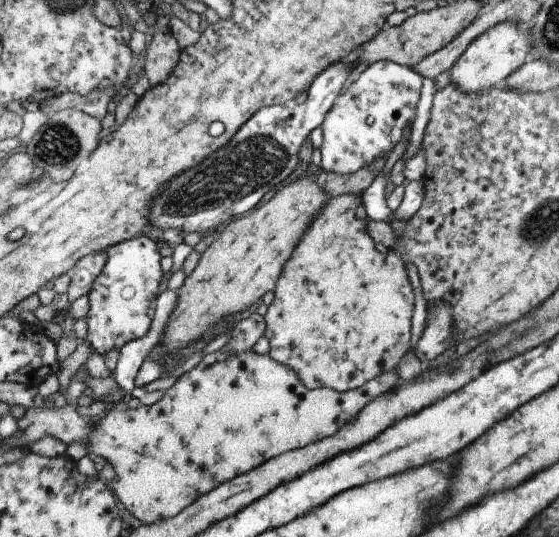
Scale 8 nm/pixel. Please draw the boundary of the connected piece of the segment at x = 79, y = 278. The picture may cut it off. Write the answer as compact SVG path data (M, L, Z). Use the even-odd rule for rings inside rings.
M99 252L82 257L71 269L68 301L73 303L81 296L87 296L93 281L101 273L106 264L107 254Z

